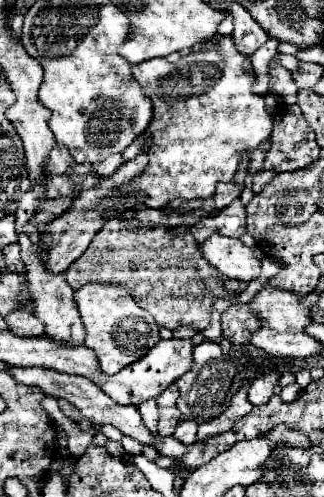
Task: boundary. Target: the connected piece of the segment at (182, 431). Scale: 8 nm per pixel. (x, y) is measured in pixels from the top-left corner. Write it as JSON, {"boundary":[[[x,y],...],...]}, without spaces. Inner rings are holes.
{"boundary":[[[186,421],[186,423],[180,423],[176,427],[176,433],[174,437],[182,443],[194,443],[196,441],[196,429],[198,429],[198,423],[194,421]]]}

